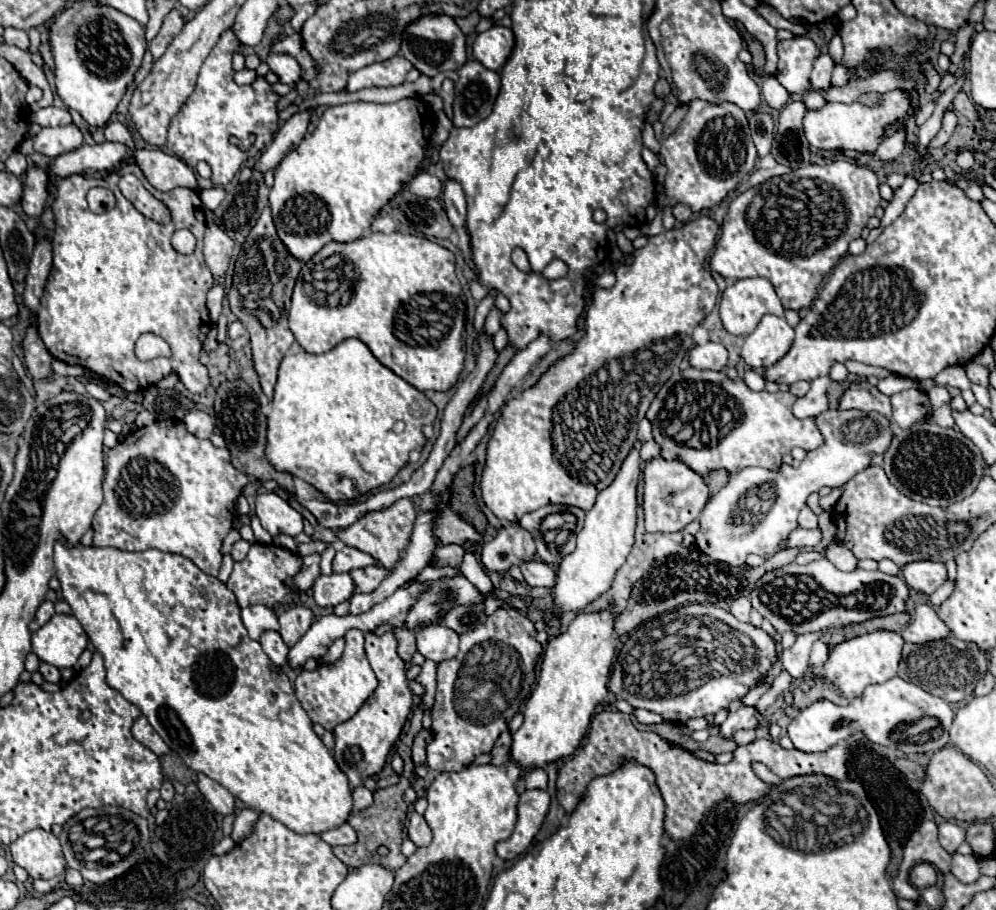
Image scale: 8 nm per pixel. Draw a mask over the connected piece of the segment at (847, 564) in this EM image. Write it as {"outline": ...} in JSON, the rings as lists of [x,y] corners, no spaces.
{"outline":[[[832,541],[832,543],[824,549],[824,557],[826,557],[830,563],[834,563],[840,571],[854,571],[854,569],[858,567],[856,557],[854,557],[844,545],[840,545],[840,543],[836,543],[836,541]]]}

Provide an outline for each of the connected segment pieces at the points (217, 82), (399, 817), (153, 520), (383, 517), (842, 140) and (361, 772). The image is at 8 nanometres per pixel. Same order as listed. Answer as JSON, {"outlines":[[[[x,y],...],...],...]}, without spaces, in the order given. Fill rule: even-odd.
{"outlines":[[[[228,29],[220,37],[216,47],[208,55],[208,61],[204,61],[200,69],[196,89],[186,99],[178,115],[174,115],[174,119],[170,121],[166,137],[166,147],[186,165],[194,167],[198,161],[206,161],[212,167],[212,183],[220,187],[232,183],[242,163],[250,157],[260,155],[278,129],[276,103],[280,97],[270,89],[270,85],[262,77],[244,87],[234,83],[232,57],[236,51],[236,41],[238,39],[232,29]],[[248,135],[256,137],[250,149],[242,151],[238,145],[232,143],[232,137]]],[[[406,775],[400,777],[400,783],[388,787],[388,789],[378,789],[374,793],[374,805],[370,805],[364,811],[358,811],[350,817],[350,825],[354,825],[354,831],[358,833],[358,841],[354,845],[346,845],[346,847],[334,847],[334,855],[348,867],[360,867],[366,863],[378,863],[384,865],[390,871],[396,871],[398,867],[402,867],[402,863],[406,861],[406,857],[400,853],[400,843],[402,843],[402,827],[406,821],[406,813],[408,813],[408,805],[404,803],[402,795],[404,791],[410,787],[410,781]],[[386,845],[390,849],[390,853],[386,857],[376,855],[376,847]]],[[[162,419],[136,429],[106,455],[104,503],[92,521],[94,545],[178,553],[216,577],[222,563],[222,539],[232,529],[236,499],[246,483],[248,477],[234,469],[226,449],[194,437],[182,421]]],[[[398,499],[390,507],[386,507],[386,509],[362,515],[358,521],[354,521],[346,529],[336,529],[336,535],[346,545],[356,547],[356,549],[372,555],[378,561],[378,565],[382,565],[386,569],[394,569],[398,557],[406,549],[406,543],[408,543],[412,527],[414,527],[414,519],[416,519],[414,503],[410,499]]],[[[896,89],[884,95],[884,103],[878,107],[866,107],[862,103],[828,103],[818,111],[808,111],[804,117],[806,139],[816,149],[854,149],[860,153],[872,153],[884,139],[884,127],[904,117],[910,107],[906,91]]],[[[366,633],[366,657],[378,677],[378,687],[352,719],[334,729],[334,759],[350,779],[350,789],[356,789],[366,777],[374,777],[382,771],[392,745],[400,737],[402,727],[412,711],[412,691],[408,689],[406,667],[396,653],[396,645],[398,643],[392,633],[384,633],[380,637]]]]}

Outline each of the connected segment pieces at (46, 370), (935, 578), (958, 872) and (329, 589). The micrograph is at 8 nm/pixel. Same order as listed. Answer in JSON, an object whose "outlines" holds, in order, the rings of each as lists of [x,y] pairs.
{"outlines":[[[[28,325],[24,341],[22,341],[22,349],[24,349],[26,367],[28,367],[30,375],[32,375],[32,379],[42,379],[42,377],[52,373],[50,363],[52,363],[54,357],[48,353],[48,349],[42,343],[42,339],[40,339],[34,325]]],[[[914,561],[902,567],[902,577],[910,589],[930,595],[946,581],[946,567],[934,561]]],[[[952,855],[952,873],[962,881],[962,883],[974,883],[980,877],[980,867],[978,867],[978,857],[974,855]]],[[[332,573],[332,575],[320,575],[312,587],[314,601],[320,607],[336,607],[338,603],[344,603],[354,593],[354,579],[348,573]]]]}

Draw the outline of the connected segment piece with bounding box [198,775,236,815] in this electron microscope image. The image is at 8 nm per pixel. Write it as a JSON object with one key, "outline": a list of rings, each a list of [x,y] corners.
{"outline":[[[198,775],[198,787],[200,787],[202,795],[208,799],[208,803],[218,813],[222,813],[222,815],[236,813],[236,799],[228,789],[224,789],[222,785],[218,785],[216,781],[212,781],[206,775]]]}

